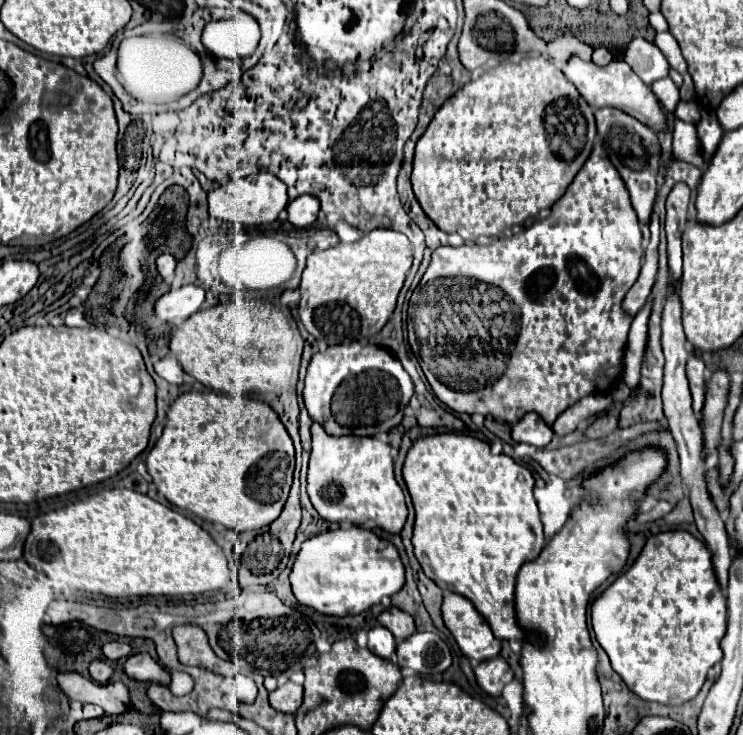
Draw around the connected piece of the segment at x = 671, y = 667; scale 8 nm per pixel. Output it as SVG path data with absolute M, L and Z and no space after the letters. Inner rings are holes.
M688 530L650 536L630 570L620 574L592 602L592 628L612 668L640 698L668 706L692 700L700 692L708 670L722 660L720 640L726 630L726 602L718 578L712 572L712 552Z

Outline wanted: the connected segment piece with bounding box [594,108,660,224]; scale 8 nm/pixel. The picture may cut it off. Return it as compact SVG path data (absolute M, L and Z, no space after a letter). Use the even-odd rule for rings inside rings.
M600 108L594 112L596 124L598 124L598 138L604 144L610 162L620 172L630 198L632 206L640 218L642 224L648 224L654 198L656 198L656 180L658 180L658 168L660 168L660 142L654 130L648 130L648 126L640 124L636 118L624 114L622 110L614 108Z

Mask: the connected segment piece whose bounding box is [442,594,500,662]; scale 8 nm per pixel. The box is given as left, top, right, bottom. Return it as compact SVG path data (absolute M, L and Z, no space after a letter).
M446 594L442 604L446 628L456 638L460 650L474 660L488 660L500 654L500 640L492 634L484 616L460 594Z

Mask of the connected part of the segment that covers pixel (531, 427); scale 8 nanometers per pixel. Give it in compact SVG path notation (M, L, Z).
M526 414L520 422L512 426L512 438L516 442L528 442L532 446L546 446L552 440L552 428L540 422L540 414Z

